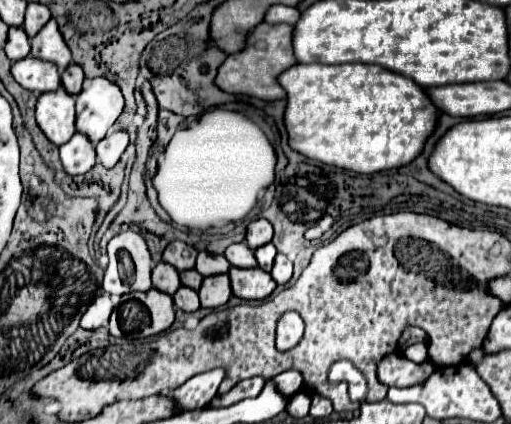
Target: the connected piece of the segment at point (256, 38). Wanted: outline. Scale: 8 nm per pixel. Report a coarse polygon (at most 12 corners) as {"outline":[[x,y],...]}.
{"outline":[[258,24],[216,74],[228,94],[286,98],[292,26]]}

